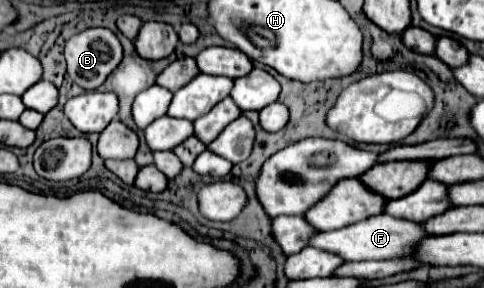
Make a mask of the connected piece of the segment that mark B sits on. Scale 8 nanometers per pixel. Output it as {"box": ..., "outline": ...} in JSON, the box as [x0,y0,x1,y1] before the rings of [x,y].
{"box":[65,29,123,91],"outline":[[[85,29],[73,35],[65,45],[65,59],[67,59],[67,73],[69,77],[83,89],[95,91],[107,79],[107,75],[121,63],[123,47],[117,35],[111,29]]]}

